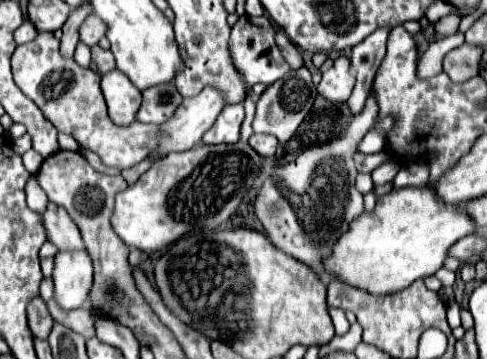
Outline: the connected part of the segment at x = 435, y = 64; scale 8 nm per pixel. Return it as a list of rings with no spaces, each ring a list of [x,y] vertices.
[[[456,33],[456,35],[450,35],[450,37],[440,37],[434,41],[434,45],[430,43],[430,47],[422,53],[420,61],[418,61],[418,77],[434,77],[442,71],[442,59],[448,51],[452,51],[454,47],[462,45],[464,43],[464,35],[462,33]]]

